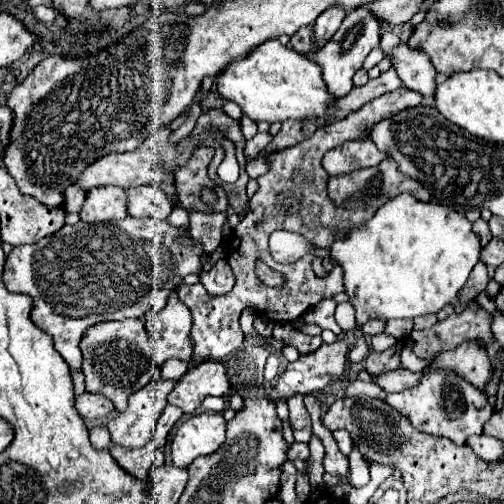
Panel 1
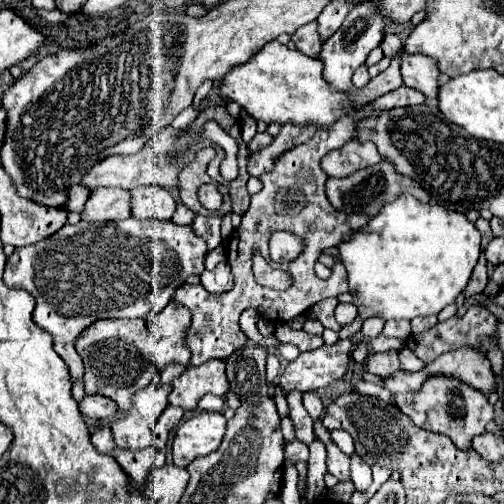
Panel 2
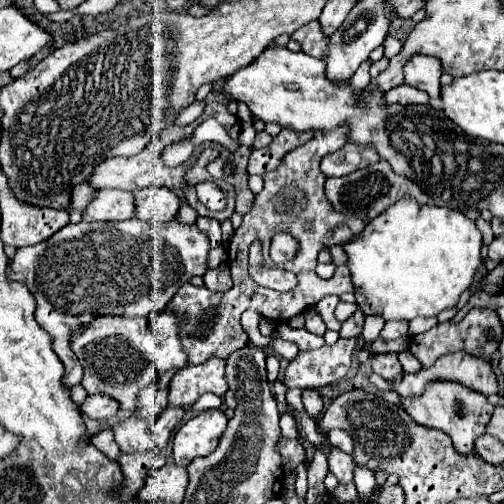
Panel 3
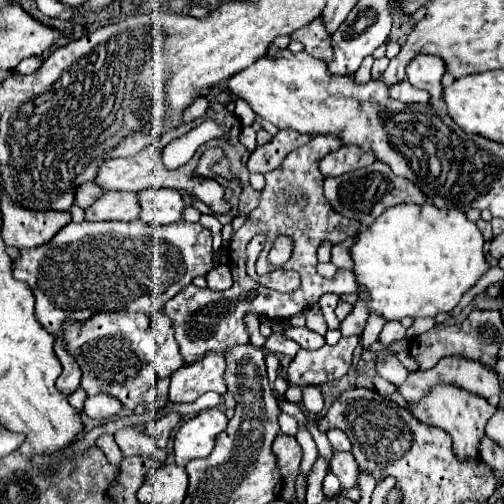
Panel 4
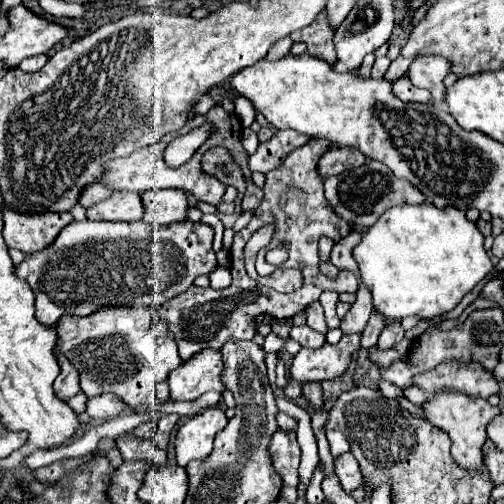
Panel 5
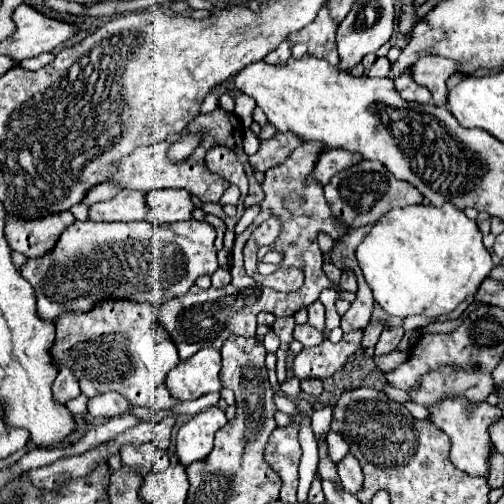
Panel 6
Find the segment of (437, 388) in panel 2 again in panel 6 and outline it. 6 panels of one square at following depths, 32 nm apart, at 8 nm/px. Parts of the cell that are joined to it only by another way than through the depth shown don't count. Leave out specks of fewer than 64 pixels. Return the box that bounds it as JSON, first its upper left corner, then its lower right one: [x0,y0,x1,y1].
[428,398,502,476]

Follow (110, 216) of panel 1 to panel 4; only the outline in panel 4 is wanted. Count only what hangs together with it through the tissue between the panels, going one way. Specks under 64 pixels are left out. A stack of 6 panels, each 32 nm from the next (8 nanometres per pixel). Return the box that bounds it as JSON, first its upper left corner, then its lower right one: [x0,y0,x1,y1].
[84,190,140,220]

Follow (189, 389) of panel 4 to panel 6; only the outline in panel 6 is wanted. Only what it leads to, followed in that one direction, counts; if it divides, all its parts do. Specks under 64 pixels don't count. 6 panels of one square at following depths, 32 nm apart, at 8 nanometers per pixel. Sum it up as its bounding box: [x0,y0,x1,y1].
[166,348,220,400]

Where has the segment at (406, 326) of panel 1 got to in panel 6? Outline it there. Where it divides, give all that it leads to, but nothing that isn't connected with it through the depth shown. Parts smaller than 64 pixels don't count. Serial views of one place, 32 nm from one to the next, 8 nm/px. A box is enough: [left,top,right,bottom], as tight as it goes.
[374,326,404,354]

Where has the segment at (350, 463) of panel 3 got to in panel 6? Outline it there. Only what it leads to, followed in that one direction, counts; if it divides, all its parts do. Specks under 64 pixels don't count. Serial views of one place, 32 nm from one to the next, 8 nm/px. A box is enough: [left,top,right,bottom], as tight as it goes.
[336,454,364,494]

